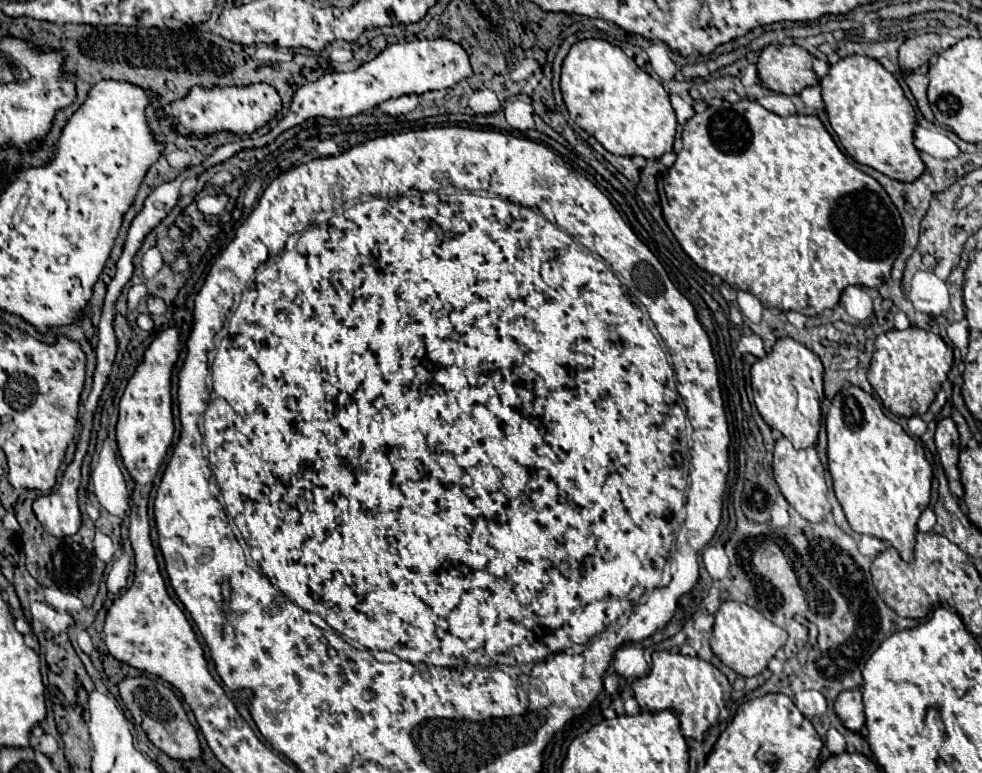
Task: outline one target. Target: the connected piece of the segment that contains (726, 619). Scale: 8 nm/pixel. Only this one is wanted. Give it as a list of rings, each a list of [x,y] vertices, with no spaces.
[[[725,601],[715,613],[715,625],[711,635],[711,649],[721,659],[723,665],[733,669],[743,677],[755,677],[765,667],[767,661],[785,645],[787,633],[765,619],[757,609],[739,601]]]

